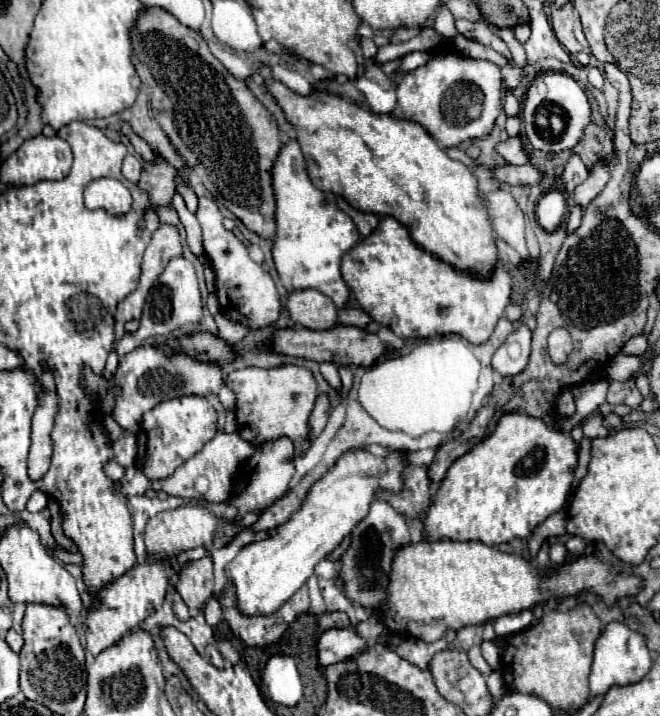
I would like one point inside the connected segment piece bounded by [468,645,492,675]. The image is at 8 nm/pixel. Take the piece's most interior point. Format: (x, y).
(475, 655)

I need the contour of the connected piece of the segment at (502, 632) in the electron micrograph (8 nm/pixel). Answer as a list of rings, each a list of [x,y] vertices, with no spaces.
[[[522,611],[518,615],[508,615],[508,617],[500,617],[496,623],[494,623],[494,629],[496,629],[496,635],[500,639],[506,639],[510,635],[516,635],[524,629],[530,627],[532,623],[532,611]]]

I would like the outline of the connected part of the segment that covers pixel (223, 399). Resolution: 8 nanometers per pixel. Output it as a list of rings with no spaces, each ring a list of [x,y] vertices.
[[[164,343],[142,345],[142,347],[134,349],[132,353],[128,353],[120,361],[118,373],[112,377],[110,383],[106,383],[104,377],[96,377],[92,371],[84,369],[84,387],[92,395],[102,397],[110,385],[116,387],[116,403],[114,403],[112,415],[120,423],[120,427],[132,435],[138,431],[144,413],[168,399],[176,399],[176,397],[184,397],[184,395],[206,397],[210,393],[214,393],[220,397],[220,403],[226,409],[235,409],[236,404],[235,394],[226,386],[222,369],[216,361],[194,359],[194,355],[184,353],[180,349],[170,349]]]

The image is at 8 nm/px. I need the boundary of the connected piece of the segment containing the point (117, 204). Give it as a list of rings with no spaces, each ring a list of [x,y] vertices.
[[[102,177],[92,181],[84,189],[84,203],[90,210],[104,209],[110,215],[126,215],[132,209],[130,191],[118,181],[110,177]]]

